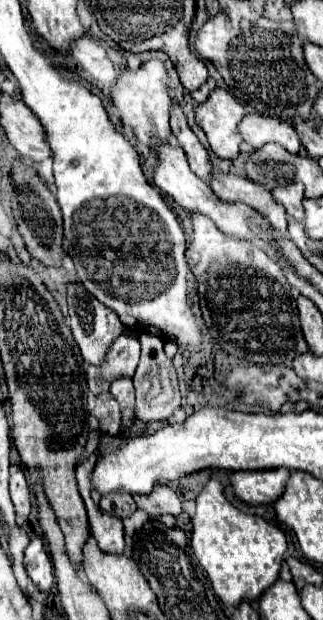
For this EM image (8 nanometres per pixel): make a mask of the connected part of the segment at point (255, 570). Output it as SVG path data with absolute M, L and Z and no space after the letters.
M211 478L197 496L191 548L205 568L215 594L225 604L239 604L239 600L257 600L279 578L287 540L283 530L263 518L241 514L225 498L223 484Z

